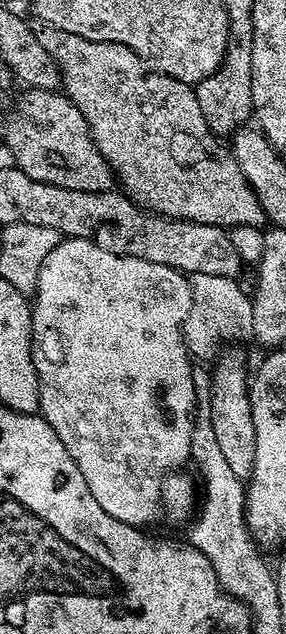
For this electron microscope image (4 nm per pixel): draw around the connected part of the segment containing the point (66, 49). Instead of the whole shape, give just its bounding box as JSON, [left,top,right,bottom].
[33,23,267,231]

